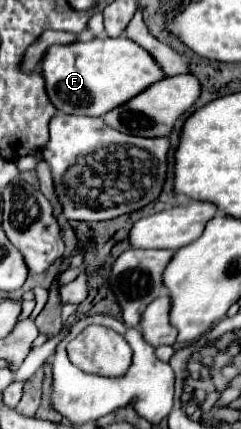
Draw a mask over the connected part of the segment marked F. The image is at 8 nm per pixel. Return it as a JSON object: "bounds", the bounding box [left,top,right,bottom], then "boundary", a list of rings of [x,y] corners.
{"bounds":[40,37,166,117],"boundary":[[[106,37],[76,41],[74,45],[52,45],[40,63],[46,79],[46,91],[54,107],[62,113],[102,117],[110,109],[124,105],[130,97],[136,97],[166,73],[152,59],[152,55],[128,37]]]}

